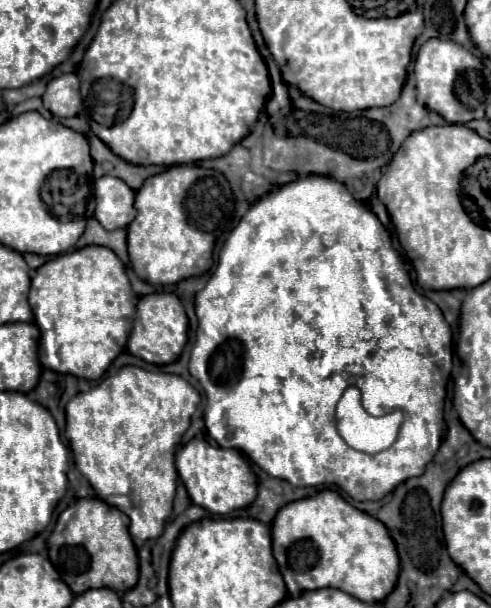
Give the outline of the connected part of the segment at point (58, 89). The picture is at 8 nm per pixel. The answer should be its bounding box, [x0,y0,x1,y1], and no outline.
[42,74,82,118]

